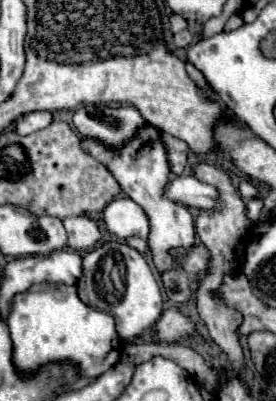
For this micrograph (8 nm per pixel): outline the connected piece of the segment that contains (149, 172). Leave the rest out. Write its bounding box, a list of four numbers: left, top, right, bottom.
[82,128,196,274]

